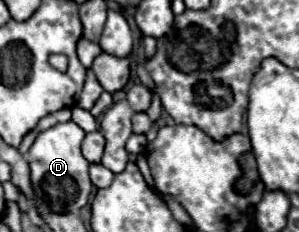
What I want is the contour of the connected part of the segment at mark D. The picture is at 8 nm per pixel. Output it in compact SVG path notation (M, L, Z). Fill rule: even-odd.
M70 120L70 122L56 124L56 126L40 132L28 150L32 186L52 212L78 214L80 208L88 202L92 182L88 176L88 162L84 160L84 156L80 152L82 138L84 138L84 130Z

